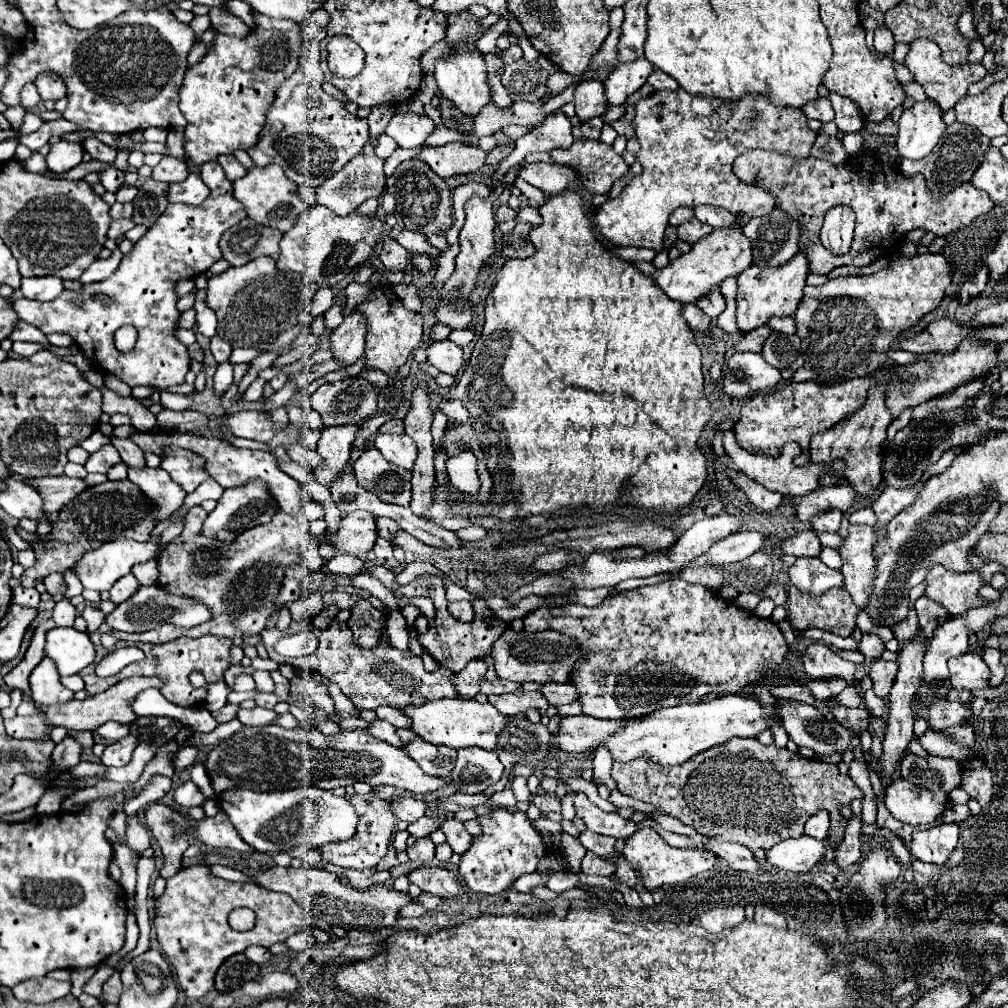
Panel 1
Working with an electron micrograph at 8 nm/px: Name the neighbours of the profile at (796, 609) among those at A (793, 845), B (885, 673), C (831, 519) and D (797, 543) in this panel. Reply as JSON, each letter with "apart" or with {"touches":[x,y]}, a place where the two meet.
{"A":"apart","B":"apart","C":"apart","D":"apart"}

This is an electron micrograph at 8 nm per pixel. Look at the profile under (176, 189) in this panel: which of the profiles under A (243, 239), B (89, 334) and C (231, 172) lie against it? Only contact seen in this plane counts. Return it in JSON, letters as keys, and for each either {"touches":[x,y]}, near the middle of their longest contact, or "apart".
{"A":"apart","B":{"touches":[202,200]},"C":"apart"}

